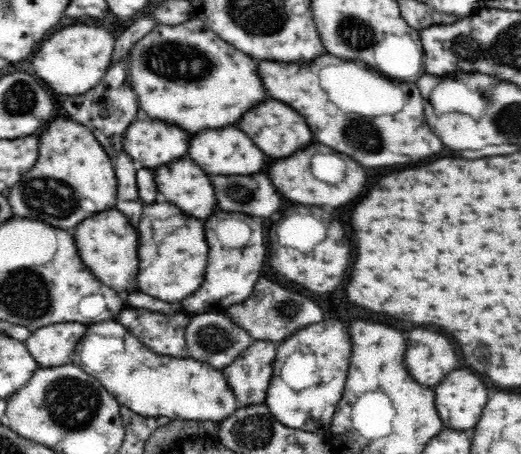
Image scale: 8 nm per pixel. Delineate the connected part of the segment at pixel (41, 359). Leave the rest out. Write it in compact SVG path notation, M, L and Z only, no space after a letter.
M58 322L31 331L25 345L41 368L64 366L72 363L72 354L80 338L87 332L88 324Z

